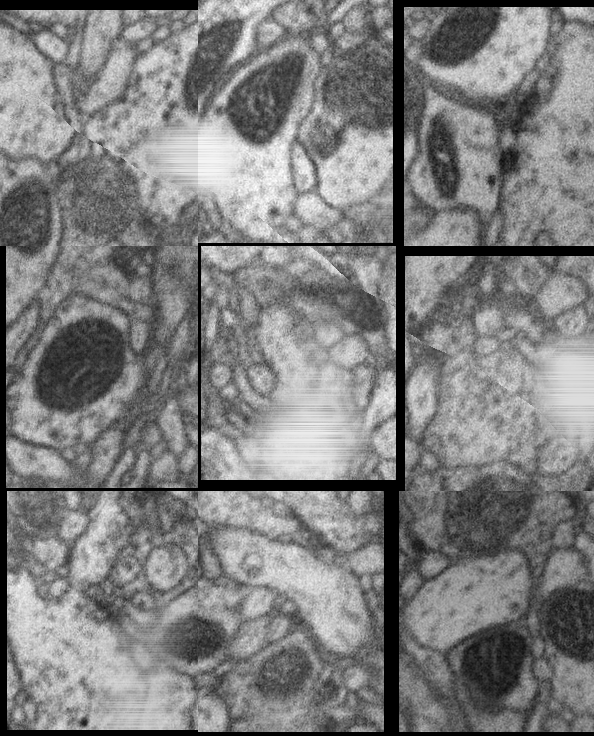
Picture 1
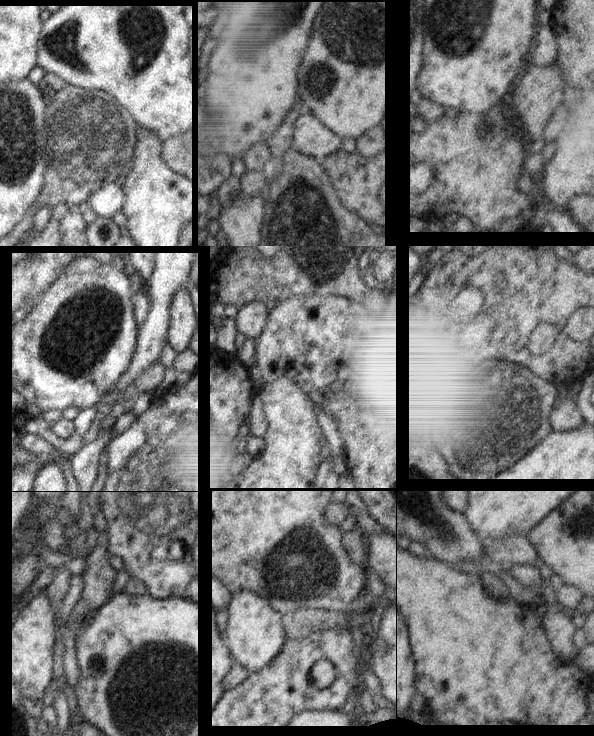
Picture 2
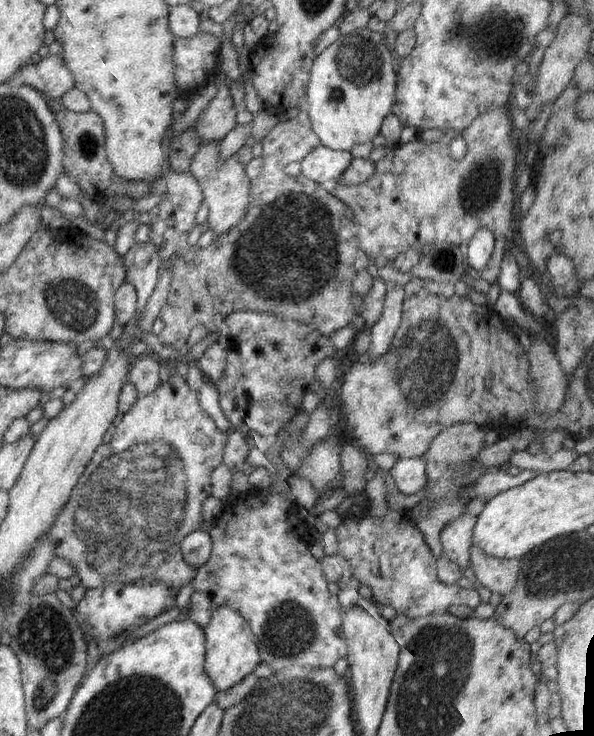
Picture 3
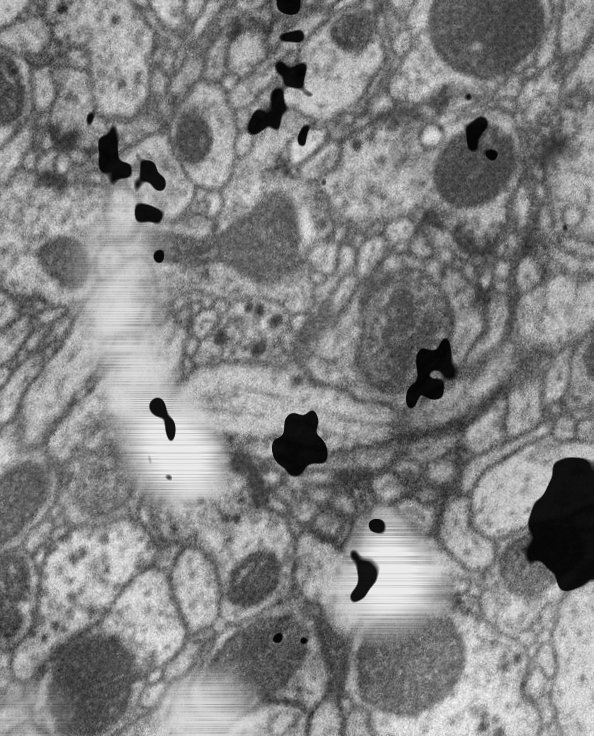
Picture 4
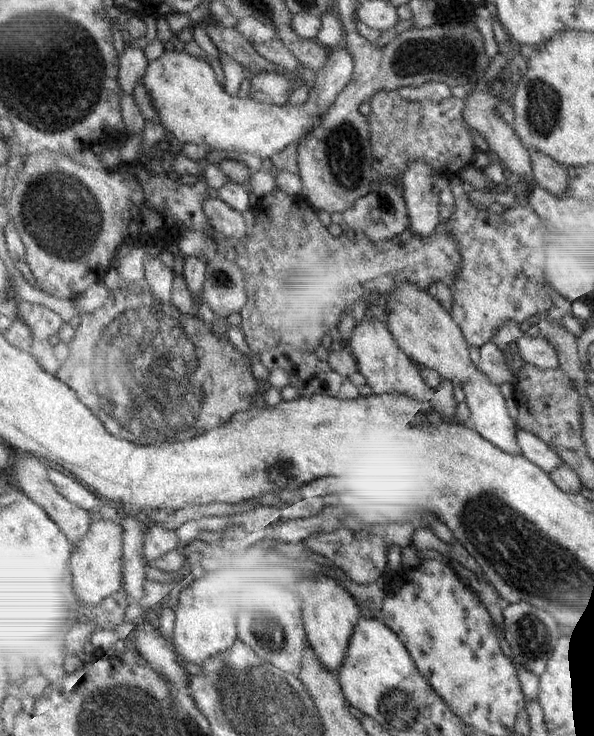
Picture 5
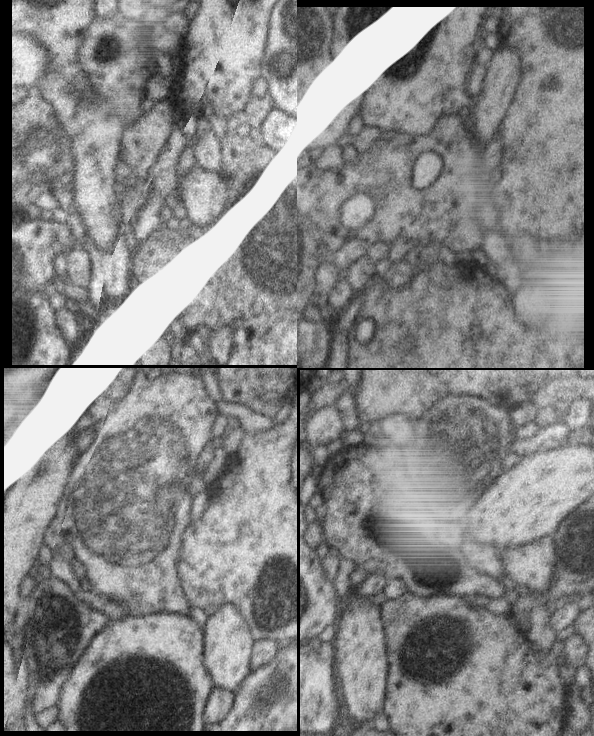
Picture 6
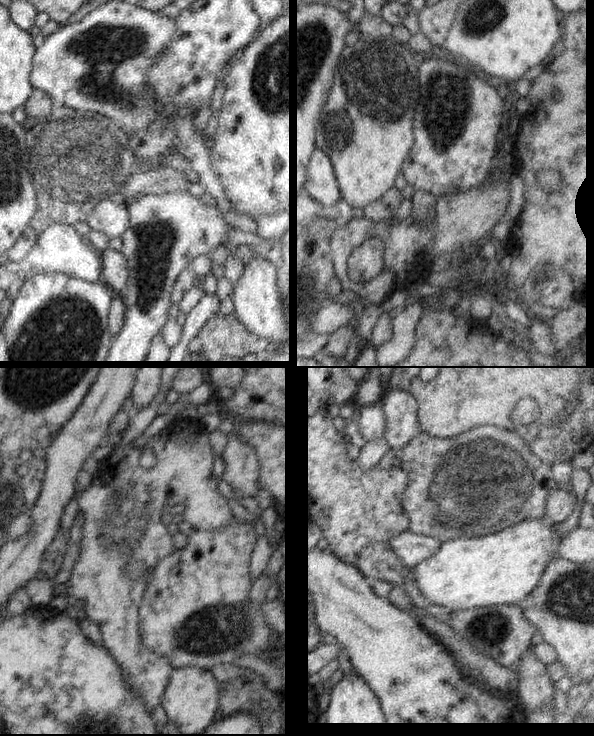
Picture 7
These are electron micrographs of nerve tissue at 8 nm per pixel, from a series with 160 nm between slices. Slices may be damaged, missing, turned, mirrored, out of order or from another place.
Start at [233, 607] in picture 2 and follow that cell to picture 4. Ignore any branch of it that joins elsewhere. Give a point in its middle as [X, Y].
[196, 589]

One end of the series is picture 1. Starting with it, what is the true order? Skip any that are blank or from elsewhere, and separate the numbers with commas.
1, 7, 2, 6, 3, 4, 5

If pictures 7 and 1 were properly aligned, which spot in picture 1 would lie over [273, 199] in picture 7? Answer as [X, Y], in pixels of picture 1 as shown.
[253, 203]

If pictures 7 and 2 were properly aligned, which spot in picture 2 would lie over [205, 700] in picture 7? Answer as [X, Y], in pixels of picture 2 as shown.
[267, 643]

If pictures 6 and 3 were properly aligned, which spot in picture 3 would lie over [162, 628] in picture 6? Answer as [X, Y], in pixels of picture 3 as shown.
[159, 652]

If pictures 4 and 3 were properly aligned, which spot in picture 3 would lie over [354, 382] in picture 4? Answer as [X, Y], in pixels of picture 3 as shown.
[376, 409]

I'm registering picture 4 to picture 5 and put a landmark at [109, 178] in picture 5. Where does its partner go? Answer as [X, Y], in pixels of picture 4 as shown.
[424, 129]

